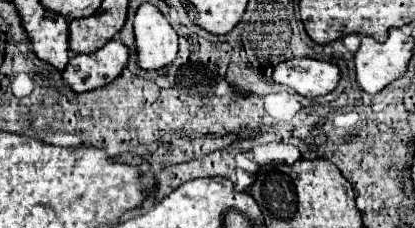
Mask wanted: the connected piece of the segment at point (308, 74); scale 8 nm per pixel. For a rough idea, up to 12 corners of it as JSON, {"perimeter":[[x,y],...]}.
{"perimeter":[[312,58],[274,68],[274,82],[316,98],[338,86],[340,68]]}

